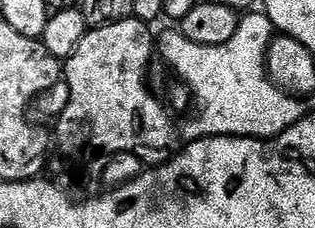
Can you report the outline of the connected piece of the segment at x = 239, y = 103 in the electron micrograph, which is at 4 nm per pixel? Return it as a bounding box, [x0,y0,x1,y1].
[159,19,273,142]

